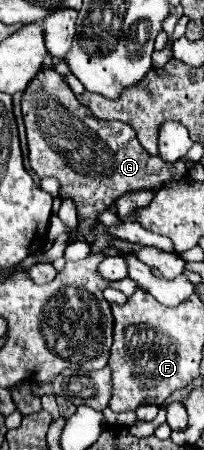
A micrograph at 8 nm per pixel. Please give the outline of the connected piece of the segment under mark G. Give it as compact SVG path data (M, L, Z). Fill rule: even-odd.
M41 69L27 85L21 97L23 121L27 129L29 161L39 177L57 177L61 183L61 199L69 197L77 205L77 215L83 219L81 235L97 223L97 215L109 209L117 197L139 189L157 189L169 180L187 176L182 160L165 163L161 157L151 157L137 141L135 131L121 121L99 121L83 107L69 85L55 69ZM69 113L85 127L71 127Z

